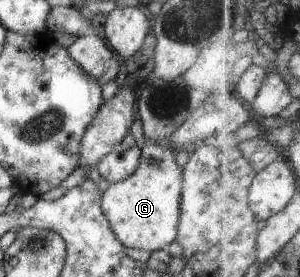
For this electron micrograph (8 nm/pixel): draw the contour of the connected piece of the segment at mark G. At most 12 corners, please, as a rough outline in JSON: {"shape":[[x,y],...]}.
{"shape":[[150,142],[100,208],[123,247],[176,238],[182,168]]}

